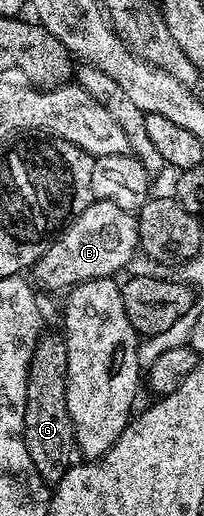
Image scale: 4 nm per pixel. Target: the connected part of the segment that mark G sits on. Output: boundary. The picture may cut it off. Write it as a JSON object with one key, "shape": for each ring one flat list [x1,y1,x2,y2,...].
{"shape":[[46,333,39,340,30,362,26,384,25,420,23,435,25,448,29,448,29,460,43,481,54,484,62,480,73,465,77,447,72,420,69,418,67,398,68,352,66,341,58,334]]}

